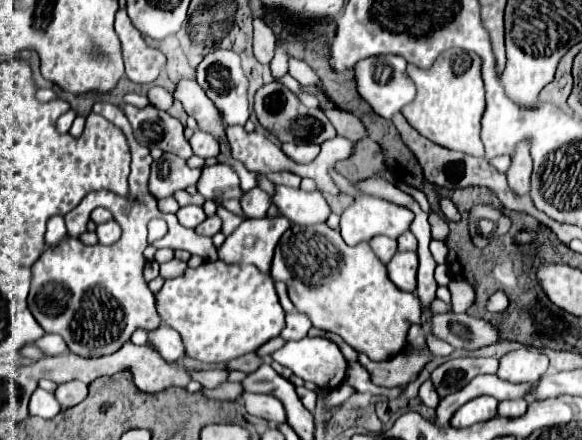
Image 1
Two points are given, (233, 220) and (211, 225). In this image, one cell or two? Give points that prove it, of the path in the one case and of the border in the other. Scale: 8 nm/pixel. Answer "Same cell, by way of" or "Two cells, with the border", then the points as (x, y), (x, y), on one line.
Two cells, with the border (216, 214), (221, 218), (222, 221), (222, 229), (220, 231)

